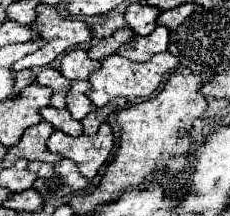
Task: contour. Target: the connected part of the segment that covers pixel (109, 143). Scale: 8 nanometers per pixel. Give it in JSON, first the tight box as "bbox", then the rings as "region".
{"bbox":[47,123,113,179],"region":[[[103,123],[99,131],[93,137],[81,135],[81,137],[69,137],[61,131],[55,131],[47,139],[47,147],[53,153],[59,153],[79,165],[79,171],[87,177],[93,179],[99,169],[105,165],[113,151],[113,129],[109,123]]]}

